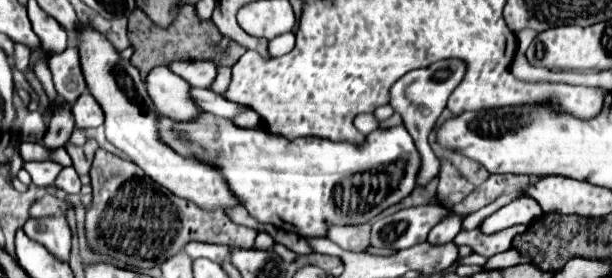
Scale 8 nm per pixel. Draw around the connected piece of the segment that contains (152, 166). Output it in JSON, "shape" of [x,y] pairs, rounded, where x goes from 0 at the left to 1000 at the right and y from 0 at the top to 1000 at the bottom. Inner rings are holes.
{"shape":[[[129,101],[126,115],[126,173],[132,209],[132,252],[139,273],[139,302],[145,338],[158,360],[172,410],[172,482],[175,504],[201,540],[240,633],[247,633],[257,662],[279,683],[286,705],[319,727],[325,748],[377,748],[387,741],[391,719],[377,705],[371,662],[361,640],[361,619],[319,576],[299,568],[279,532],[273,532],[257,489],[253,410],[247,396],[247,353],[234,317],[234,288],[227,252],[204,209],[198,209],[194,180],[155,101]]]}

